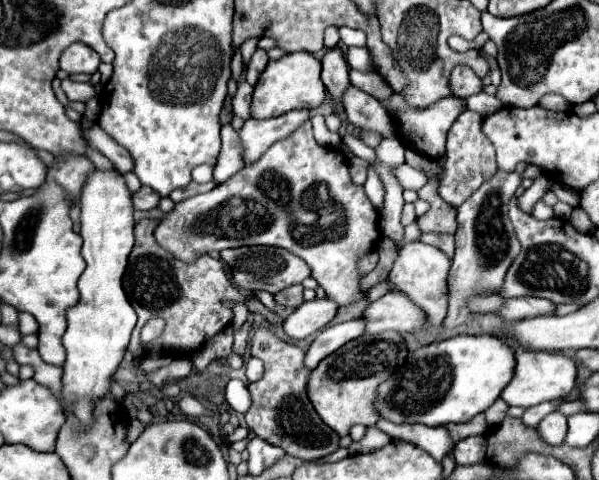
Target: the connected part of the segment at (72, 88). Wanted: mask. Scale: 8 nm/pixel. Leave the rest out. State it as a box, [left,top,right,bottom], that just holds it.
[61,78,99,102]

